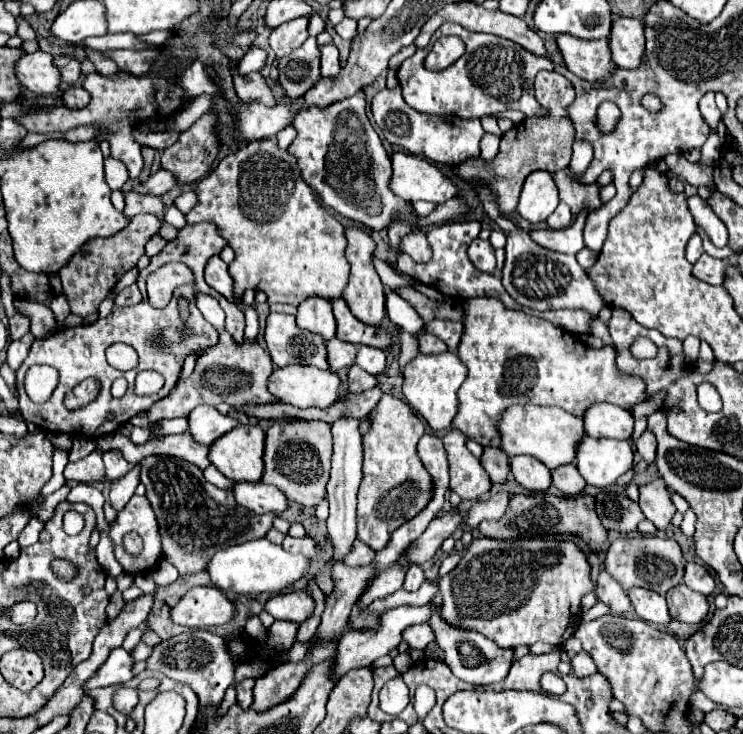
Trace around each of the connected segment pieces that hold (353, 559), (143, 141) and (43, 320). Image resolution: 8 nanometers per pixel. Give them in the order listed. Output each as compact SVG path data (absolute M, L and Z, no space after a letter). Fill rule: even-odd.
M355 540L353 550L349 552L349 556L345 556L343 562L349 566L365 566L365 564L369 564L369 560L373 560L373 556L375 556L375 552L367 544L363 544L361 540Z
M135 130L135 140L139 140L141 146L149 146L149 148L155 148L155 150L165 150L169 148L171 144L175 144L179 138L177 132L153 132L153 134L139 134Z
M15 300L15 308L25 312L31 318L31 334L35 338L49 336L53 330L57 330L57 320L55 320L55 316L53 316L49 306L39 304L39 302Z

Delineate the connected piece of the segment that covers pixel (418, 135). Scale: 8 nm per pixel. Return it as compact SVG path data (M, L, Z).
M383 88L371 98L371 112L377 122L377 126L383 130L385 138L393 144L399 146L405 152L411 152L415 156L423 156L433 162L441 164L453 164L453 162L463 162L473 156L479 156L479 142L485 134L483 126L479 120L445 120L439 116L425 116L419 114L417 110L409 108L401 96L401 90L389 90Z

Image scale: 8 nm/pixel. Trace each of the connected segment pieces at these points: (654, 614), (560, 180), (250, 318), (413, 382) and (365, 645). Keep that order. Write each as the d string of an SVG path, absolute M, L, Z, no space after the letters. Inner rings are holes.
M635 588L633 592L629 592L629 598L641 620L647 620L659 626L667 626L671 622L671 614L667 610L665 598L657 596L657 592Z
M569 167L557 171L553 174L553 178L559 191L560 201L565 202L573 216L577 216L583 208L587 212L597 210L603 202L599 198L601 192L601 184L591 184L591 186L583 186L568 176Z
M249 306L245 310L245 318L247 318L247 328L245 328L245 340L247 342L257 342L257 334L259 334L259 322L257 322L257 312Z
M443 352L443 354L417 354L405 368L403 368L403 394L407 398L407 402L411 404L413 410L417 410L427 424L435 430L447 430L451 428L453 416L457 414L459 408L459 400L457 400L457 390L463 384L463 380L467 378L467 368L465 364L451 352Z
M437 592L427 604L423 606L399 606L399 608L391 608L387 612L383 612L379 616L379 626L377 628L363 628L363 630L347 630L337 646L337 656L335 656L335 664L333 664L333 674L337 678L341 678L345 672L349 672L351 668L363 668L363 666L371 666L377 658L389 654L393 648L397 648L403 642L403 630L413 626L413 624L423 624L429 622L431 614L433 614L433 606L437 610L441 610L443 604L443 596Z

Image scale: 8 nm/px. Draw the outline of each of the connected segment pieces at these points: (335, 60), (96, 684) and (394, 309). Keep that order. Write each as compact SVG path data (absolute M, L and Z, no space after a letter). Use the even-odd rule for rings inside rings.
M335 44L321 46L321 76L335 76L339 72L339 52Z
M117 648L117 652L111 652L109 660L97 670L97 676L93 676L93 680L89 680L85 690L103 688L103 686L111 686L111 684L125 684L127 680L133 678L133 664L135 664L133 656L127 650Z
M387 292L387 314L397 326L401 326L411 334L419 332L425 326L425 322L415 312L415 308L395 292Z

